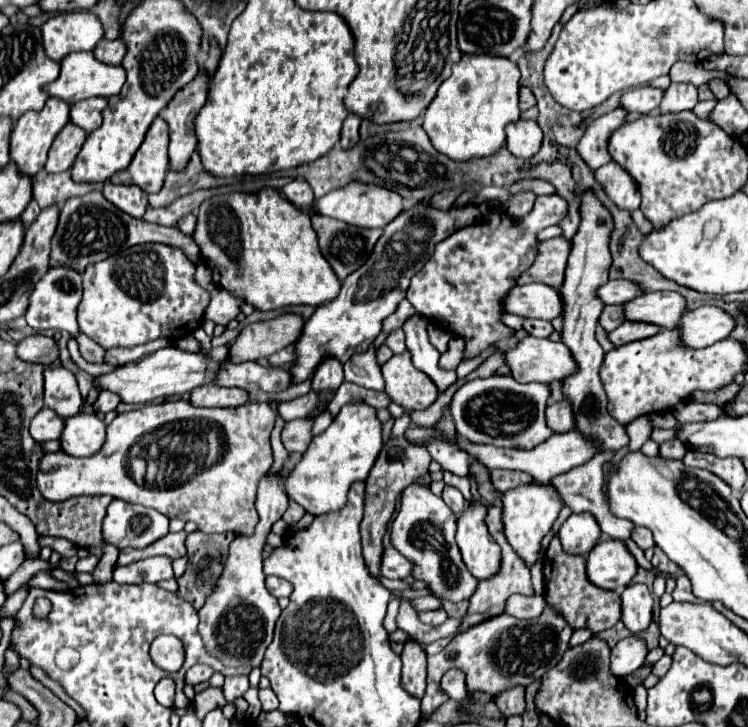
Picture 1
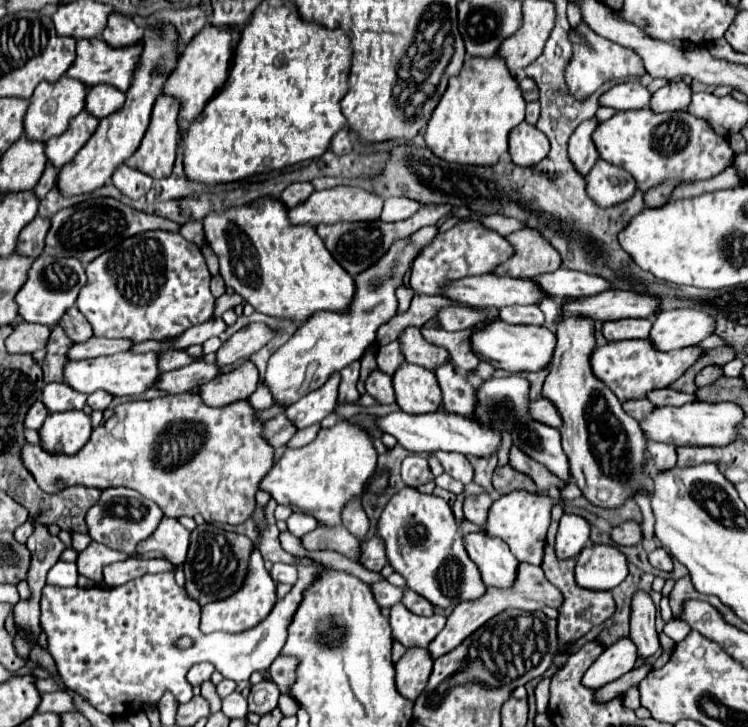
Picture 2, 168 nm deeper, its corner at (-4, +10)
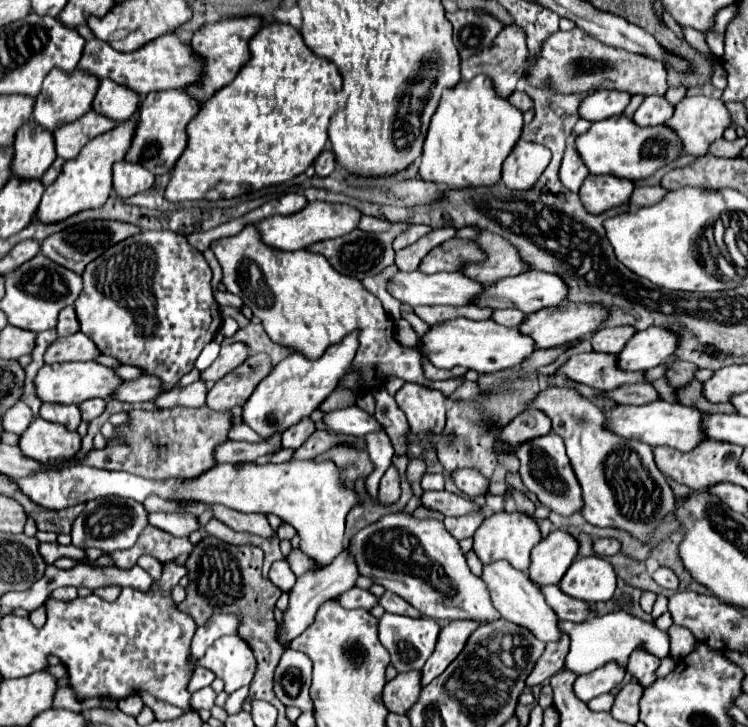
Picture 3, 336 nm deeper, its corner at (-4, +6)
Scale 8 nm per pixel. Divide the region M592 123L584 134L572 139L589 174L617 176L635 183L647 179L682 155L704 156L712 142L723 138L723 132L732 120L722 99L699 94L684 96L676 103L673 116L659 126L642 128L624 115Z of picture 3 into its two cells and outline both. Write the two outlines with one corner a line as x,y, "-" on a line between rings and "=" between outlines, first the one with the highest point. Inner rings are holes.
699,94
699,96
684,96
679,103
676,103
673,116
664,125
676,132
682,144
682,155
697,158
708,153
709,145
712,142
723,138
723,132
729,123
732,123
732,120
722,99
=
624,115
592,123
584,134
572,139
590,175
617,176
635,183
682,156
682,144
676,132
664,124
642,128

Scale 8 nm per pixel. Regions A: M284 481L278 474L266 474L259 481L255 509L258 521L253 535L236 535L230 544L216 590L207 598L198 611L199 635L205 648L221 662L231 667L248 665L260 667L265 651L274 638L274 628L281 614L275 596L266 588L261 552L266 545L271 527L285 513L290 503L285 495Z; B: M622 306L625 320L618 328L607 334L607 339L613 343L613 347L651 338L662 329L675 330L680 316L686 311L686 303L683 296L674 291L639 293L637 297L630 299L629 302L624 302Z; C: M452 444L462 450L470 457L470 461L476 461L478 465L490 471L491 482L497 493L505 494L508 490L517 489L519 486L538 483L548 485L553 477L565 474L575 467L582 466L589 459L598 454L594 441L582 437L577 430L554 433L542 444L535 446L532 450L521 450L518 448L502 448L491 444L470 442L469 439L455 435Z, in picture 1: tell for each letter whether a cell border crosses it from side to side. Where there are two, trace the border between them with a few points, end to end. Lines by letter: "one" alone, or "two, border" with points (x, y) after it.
A: one
B: two, border (625, 320), (643, 321), (662, 328)
C: two, border (490, 471), (500, 468), (526, 472), (533, 478), (534, 482)

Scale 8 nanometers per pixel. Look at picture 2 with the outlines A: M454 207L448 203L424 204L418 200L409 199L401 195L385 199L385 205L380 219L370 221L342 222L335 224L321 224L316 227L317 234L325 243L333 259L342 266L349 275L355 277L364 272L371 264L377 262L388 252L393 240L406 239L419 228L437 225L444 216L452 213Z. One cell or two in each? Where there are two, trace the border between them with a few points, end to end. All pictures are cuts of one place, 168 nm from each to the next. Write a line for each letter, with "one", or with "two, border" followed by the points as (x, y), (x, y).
A: two, border (425, 205), (402, 220), (385, 221), (380, 219)

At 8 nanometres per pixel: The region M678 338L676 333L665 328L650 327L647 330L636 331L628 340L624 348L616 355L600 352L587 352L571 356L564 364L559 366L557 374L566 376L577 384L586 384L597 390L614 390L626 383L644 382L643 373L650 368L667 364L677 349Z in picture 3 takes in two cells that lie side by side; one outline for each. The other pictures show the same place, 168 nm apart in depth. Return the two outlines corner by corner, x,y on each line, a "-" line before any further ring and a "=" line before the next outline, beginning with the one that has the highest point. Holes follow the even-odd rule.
650,327
636,331
617,355
617,368
645,373
650,368
667,364
677,349
676,333
665,328
=
594,351
571,356
556,373
601,391
614,390
626,383
644,382
643,373
617,368
617,355

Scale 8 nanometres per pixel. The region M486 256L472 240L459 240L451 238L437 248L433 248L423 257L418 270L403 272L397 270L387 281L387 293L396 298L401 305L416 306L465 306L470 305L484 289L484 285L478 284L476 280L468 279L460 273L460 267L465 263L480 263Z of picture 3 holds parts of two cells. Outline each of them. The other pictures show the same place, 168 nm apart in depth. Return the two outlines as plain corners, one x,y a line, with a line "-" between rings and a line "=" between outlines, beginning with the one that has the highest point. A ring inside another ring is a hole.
451,238
423,257
418,269
426,275
438,272
456,272
465,263
480,263
486,256
472,240
=
397,270
391,275
390,280
387,281
387,293
396,298
401,305
416,306
465,306
470,305
471,301
475,299
484,289
484,285
478,284
476,280
468,279
460,273
456,272
438,272
435,274
426,275
418,270
412,272
403,272

